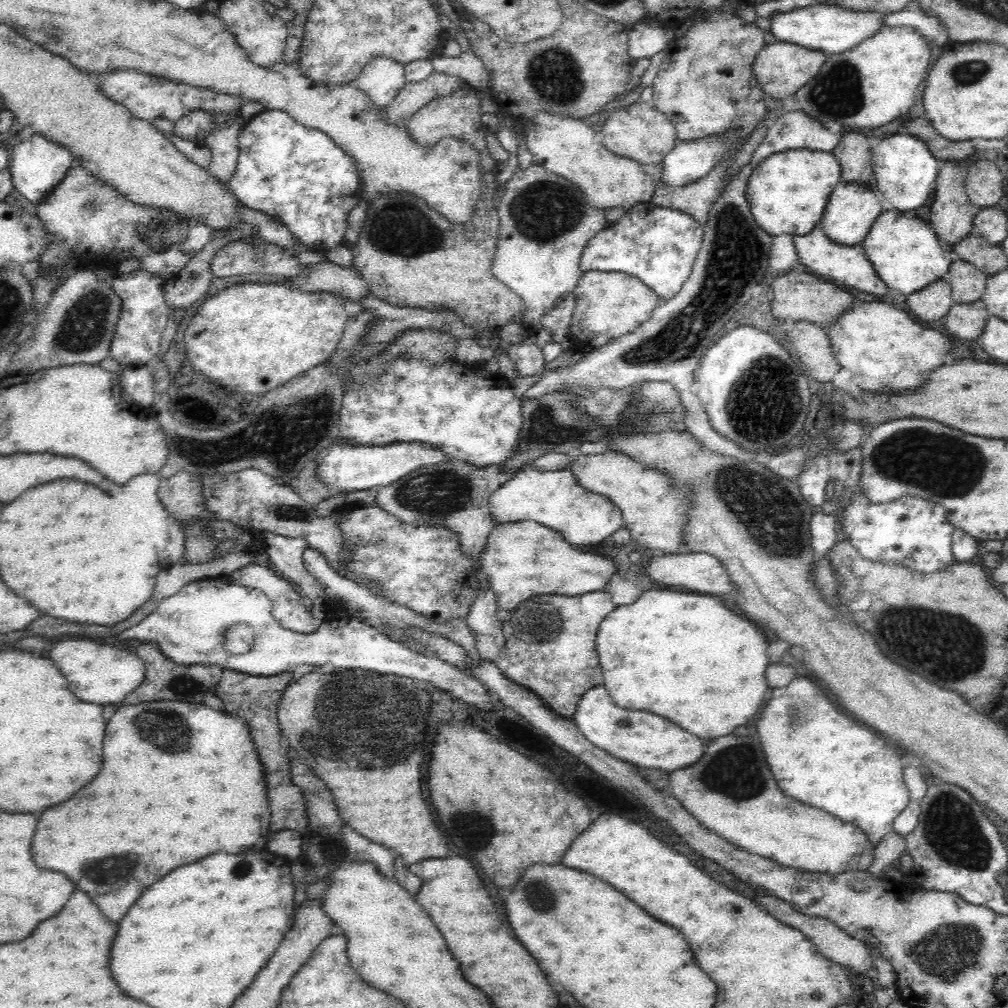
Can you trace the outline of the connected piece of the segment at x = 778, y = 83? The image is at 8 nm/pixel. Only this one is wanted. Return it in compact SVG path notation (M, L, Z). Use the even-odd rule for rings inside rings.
M776 41L768 44L756 56L754 60L754 73L758 77L758 83L769 100L777 103L783 98L792 96L801 89L812 77L815 77L820 68L826 62L827 54L820 49L810 49L798 44Z

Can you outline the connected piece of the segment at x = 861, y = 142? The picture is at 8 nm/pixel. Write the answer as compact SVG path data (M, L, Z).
M844 131L841 134L841 144L832 151L838 159L841 172L841 182L867 185L876 183L872 166L872 149L868 144L866 134Z

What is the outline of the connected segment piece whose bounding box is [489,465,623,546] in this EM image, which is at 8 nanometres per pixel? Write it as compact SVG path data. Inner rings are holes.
M528 465L492 493L489 509L495 522L533 520L559 534L570 546L598 544L623 527L621 512L603 496L578 487L567 469L538 472Z

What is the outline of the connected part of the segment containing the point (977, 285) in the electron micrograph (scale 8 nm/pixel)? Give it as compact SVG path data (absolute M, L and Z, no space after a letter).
M959 259L950 264L943 279L951 286L951 299L954 303L972 304L981 300L987 277L973 264Z

